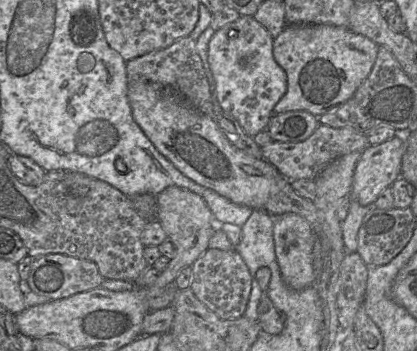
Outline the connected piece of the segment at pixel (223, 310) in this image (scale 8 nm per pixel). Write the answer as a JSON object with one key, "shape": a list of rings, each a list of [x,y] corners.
{"shape":[[[208,248],[191,265],[192,279],[189,289],[209,310],[222,320],[233,320],[244,316],[250,292],[249,269],[236,248],[221,250]]]}

